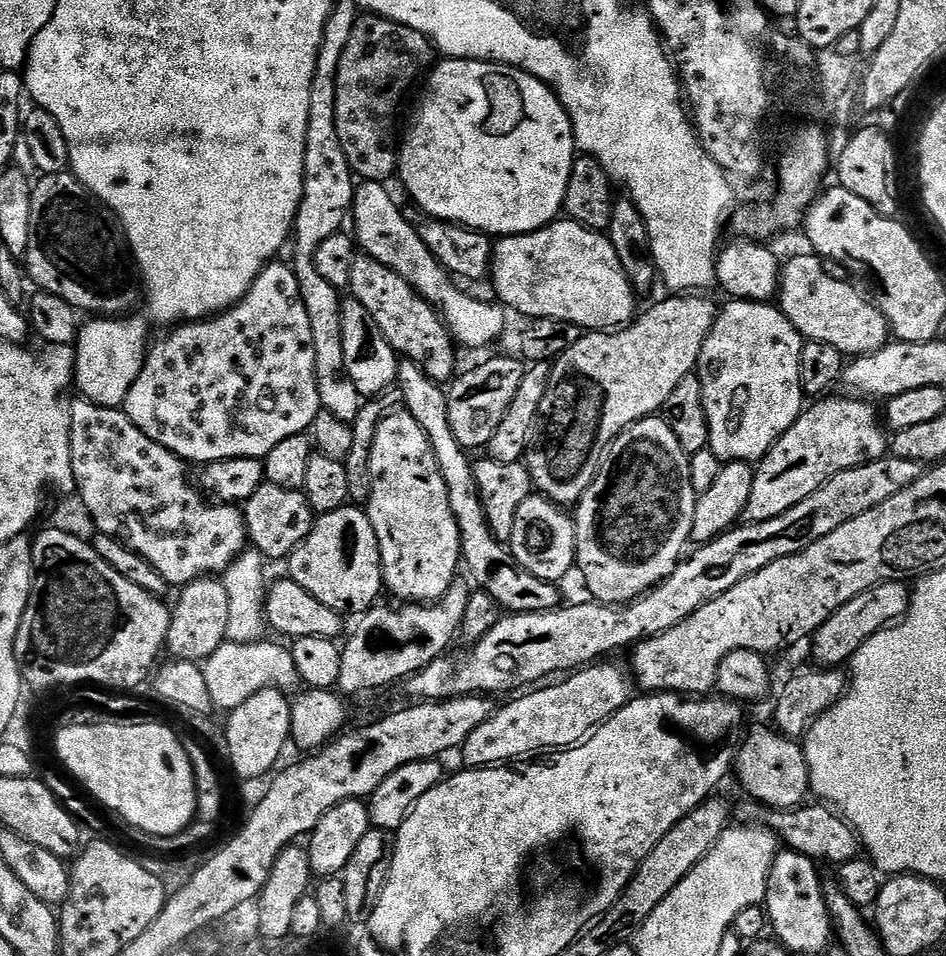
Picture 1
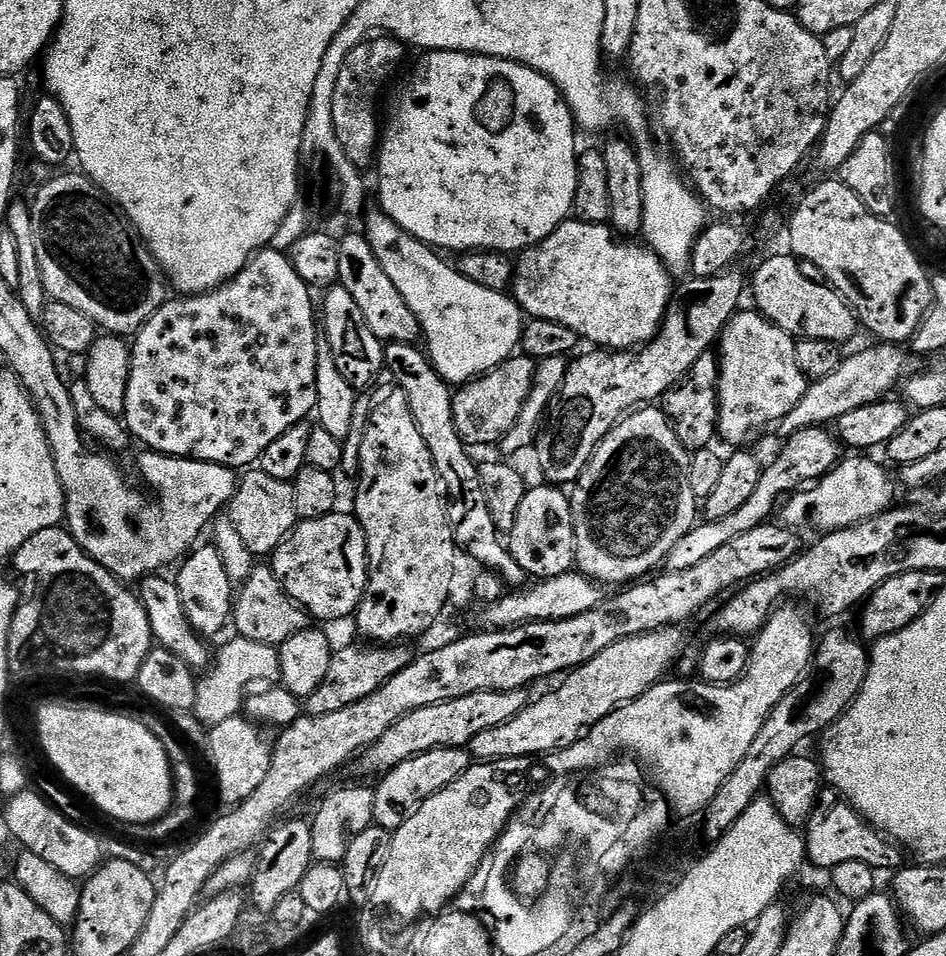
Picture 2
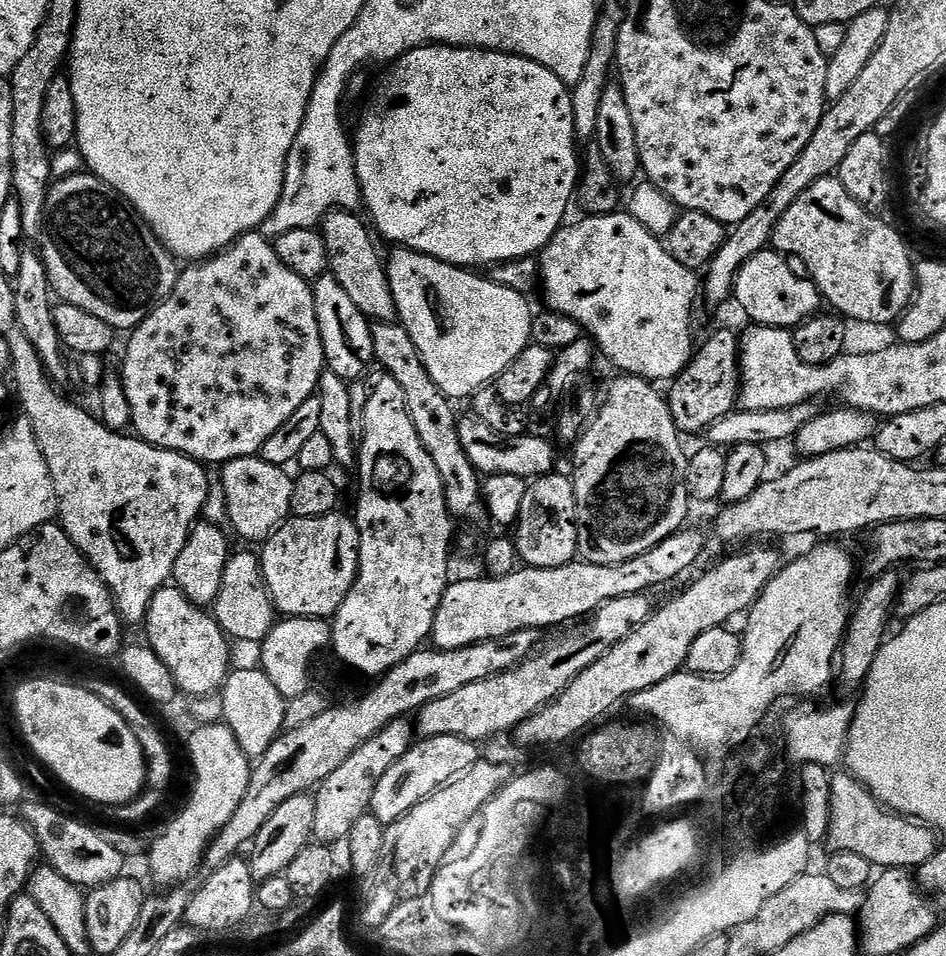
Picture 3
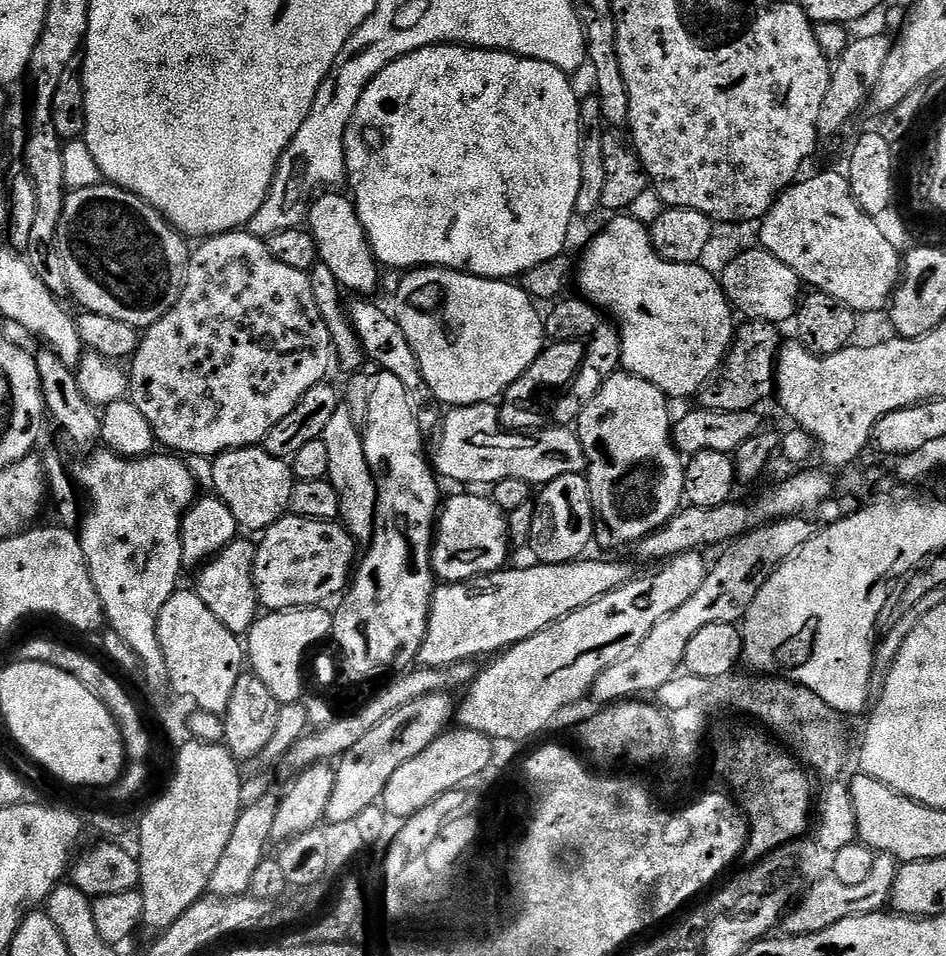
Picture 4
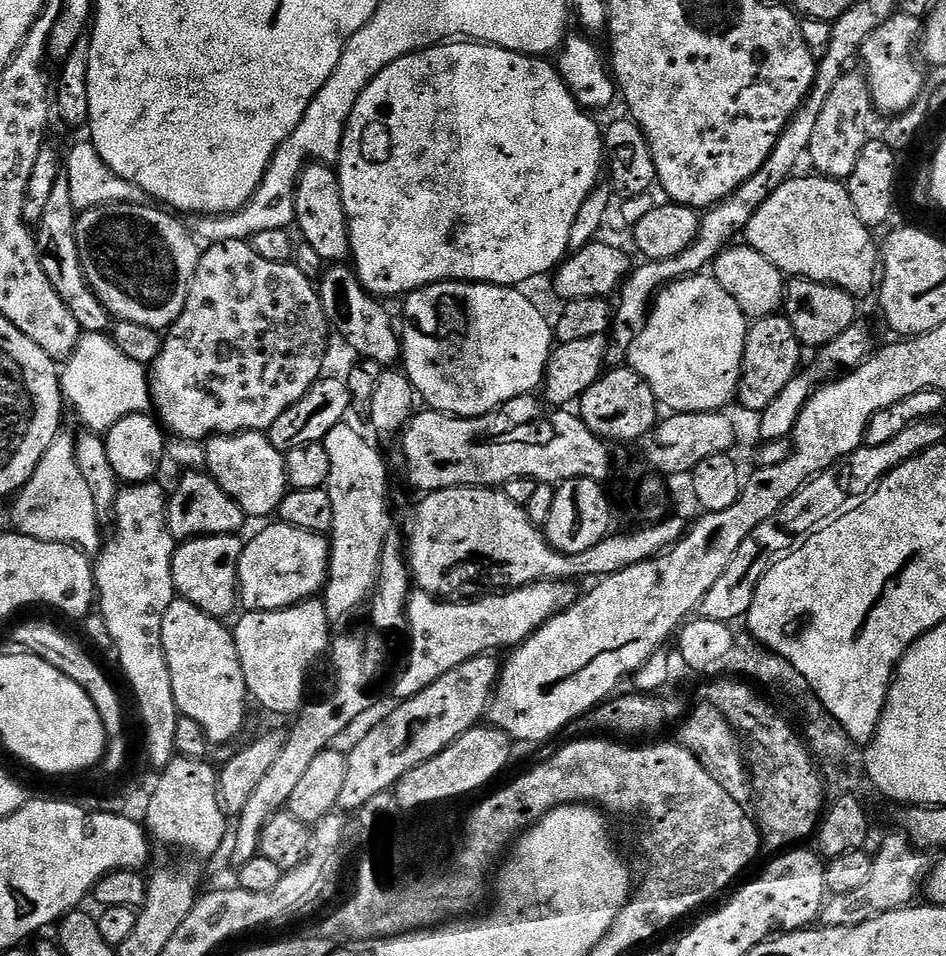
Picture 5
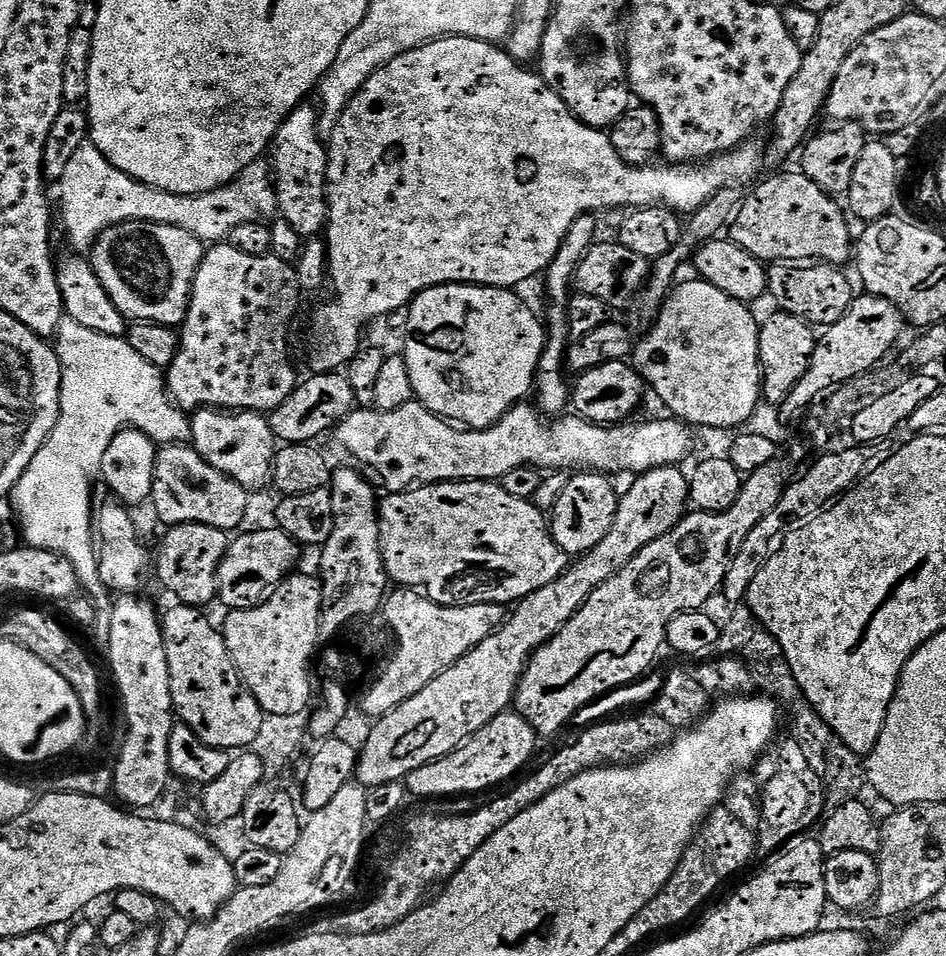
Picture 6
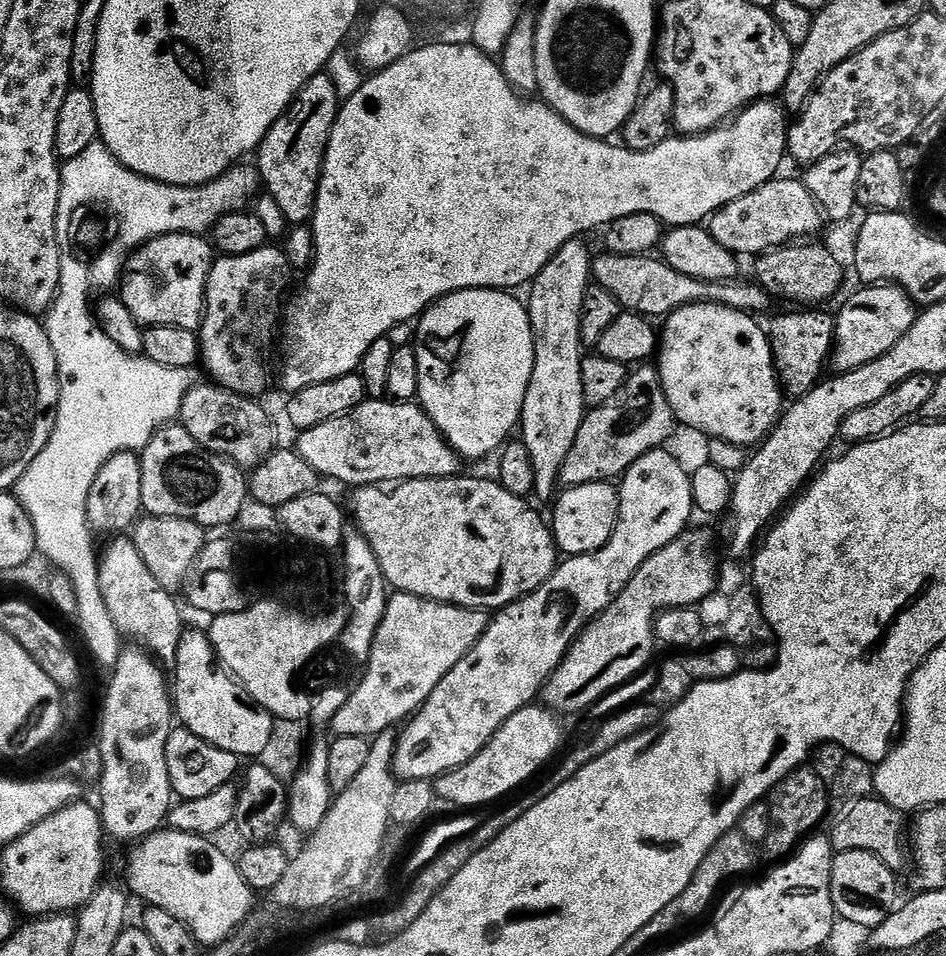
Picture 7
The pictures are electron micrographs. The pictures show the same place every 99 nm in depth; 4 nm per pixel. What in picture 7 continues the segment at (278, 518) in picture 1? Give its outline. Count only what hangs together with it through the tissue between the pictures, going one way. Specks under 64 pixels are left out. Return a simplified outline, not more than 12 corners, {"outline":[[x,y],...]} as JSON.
{"outline":[[193,383],[179,423],[215,456],[256,468],[278,447],[266,409]]}

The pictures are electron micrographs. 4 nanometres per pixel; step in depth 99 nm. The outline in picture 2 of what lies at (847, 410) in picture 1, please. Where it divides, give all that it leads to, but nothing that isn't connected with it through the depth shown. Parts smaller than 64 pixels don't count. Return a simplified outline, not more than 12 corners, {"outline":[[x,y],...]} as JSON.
{"outline":[[824,426],[803,428],[760,473],[758,490],[721,520],[705,519],[670,550],[669,572],[690,570],[778,501],[842,459]]}

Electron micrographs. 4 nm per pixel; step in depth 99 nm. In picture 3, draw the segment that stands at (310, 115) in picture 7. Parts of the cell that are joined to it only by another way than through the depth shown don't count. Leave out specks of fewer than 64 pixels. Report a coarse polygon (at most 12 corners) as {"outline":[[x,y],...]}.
{"outline":[[355,212],[322,225],[330,275],[372,322],[397,319],[385,261]]}

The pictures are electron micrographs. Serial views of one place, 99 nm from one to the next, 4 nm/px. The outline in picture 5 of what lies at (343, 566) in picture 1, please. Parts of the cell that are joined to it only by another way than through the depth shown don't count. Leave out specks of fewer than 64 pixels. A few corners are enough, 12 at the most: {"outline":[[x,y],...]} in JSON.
{"outline":[[279,522],[245,543],[239,607],[276,612],[313,599],[329,541]]}

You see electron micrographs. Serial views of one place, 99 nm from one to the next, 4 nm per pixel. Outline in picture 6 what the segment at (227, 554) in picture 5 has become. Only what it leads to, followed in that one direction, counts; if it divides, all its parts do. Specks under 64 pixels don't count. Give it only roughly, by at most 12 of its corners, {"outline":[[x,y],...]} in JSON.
{"outline":[[178,524],[154,572],[179,603],[217,599],[229,533]]}

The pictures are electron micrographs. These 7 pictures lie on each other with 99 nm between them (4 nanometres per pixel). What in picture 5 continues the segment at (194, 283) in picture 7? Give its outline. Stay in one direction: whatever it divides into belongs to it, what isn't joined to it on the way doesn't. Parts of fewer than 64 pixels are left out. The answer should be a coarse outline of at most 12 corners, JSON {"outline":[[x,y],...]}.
{"outline":[[98,204],[76,217],[109,317],[167,330],[202,248],[171,211]]}

